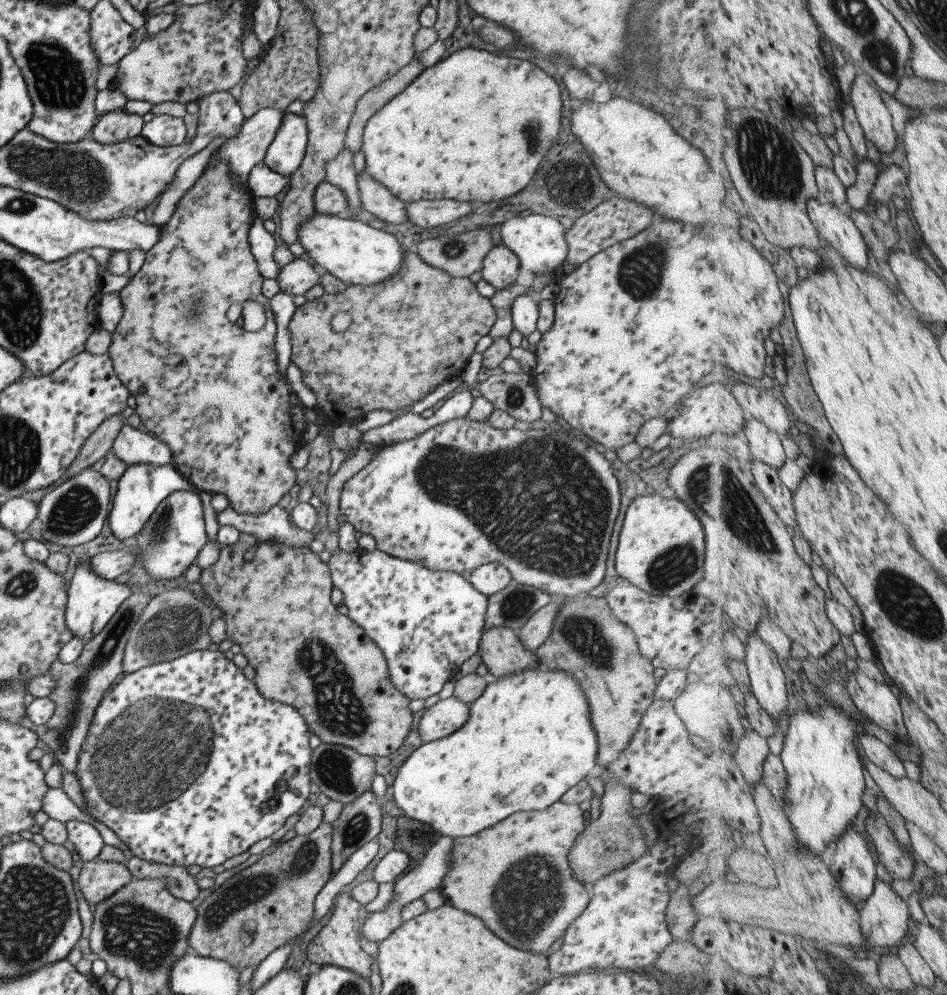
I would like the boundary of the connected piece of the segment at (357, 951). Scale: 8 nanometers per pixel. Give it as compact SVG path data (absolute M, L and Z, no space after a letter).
M340 891L331 904L331 916L326 924L316 933L316 935L308 942L305 948L305 958L311 964L317 966L325 966L325 964L333 964L345 970L351 970L355 974L359 974L361 978L369 978L369 966L373 961L373 956L367 954L361 949L361 934L359 928L363 927L363 922L367 918L367 910L363 906L359 906L351 897L349 892Z

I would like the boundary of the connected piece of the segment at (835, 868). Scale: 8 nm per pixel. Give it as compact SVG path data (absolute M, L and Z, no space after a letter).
M853 824L853 830L837 842L832 861L830 869L835 882L839 882L851 904L860 910L875 894L877 884L878 862L875 862L870 839Z

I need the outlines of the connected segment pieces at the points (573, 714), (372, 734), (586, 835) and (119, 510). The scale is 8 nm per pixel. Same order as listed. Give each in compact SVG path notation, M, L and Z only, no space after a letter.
M535 666L531 670L521 670L521 672L513 672L507 676L495 679L489 684L485 684L485 690L481 692L473 702L469 704L469 714L465 718L465 724L453 731L449 736L434 740L433 742L423 743L415 749L408 758L403 762L396 772L391 787L391 796L396 806L404 812L404 815L411 820L429 824L435 832L452 839L461 836L473 836L493 824L497 824L499 820L507 818L509 814L517 812L517 810L543 810L550 804L559 801L559 798L579 780L586 778L595 770L597 762L597 734L593 732L591 726L591 718L589 718L589 706L585 700L585 694L581 692L581 686L577 684L577 680L563 672L563 670L545 670L541 666Z
M239 532L239 540L221 547L217 560L201 569L198 583L203 598L211 600L214 613L226 622L225 638L239 645L247 666L255 670L257 692L265 700L295 708L305 719L309 732L323 744L344 746L370 757L393 754L411 728L413 716L407 708L410 700L393 690L381 650L331 604L328 566L307 546L287 548L281 542L255 540Z
M607 782L601 794L599 816L594 822L587 821L581 834L575 838L573 846L569 848L567 860L569 870L577 882L581 882L589 889L593 882L603 878L605 874L611 874L613 870L627 866L629 862L635 862L641 854L647 852L643 832L636 824L637 818L631 818L631 794L633 790L623 784L611 784Z
M131 464L127 465L125 472L117 480L117 488L111 500L111 510L108 513L107 526L117 540L130 543L131 539L148 518L152 516L158 504L173 491L197 490L184 479L173 464L159 466L157 464Z

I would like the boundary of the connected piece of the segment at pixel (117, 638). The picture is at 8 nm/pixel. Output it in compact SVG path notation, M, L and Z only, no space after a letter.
M144 591L134 592L125 598L121 606L115 610L115 614L109 618L109 622L103 626L103 630L89 642L84 642L80 654L73 662L63 664L54 660L49 666L51 668L49 673L55 680L55 688L51 690L47 698L55 704L55 710L53 710L53 716L45 724L35 728L35 734L47 748L52 749L54 761L61 764L67 772L73 772L73 775L77 766L77 756L79 756L81 744L91 724L93 712L97 704L101 702L101 698L107 694L115 677L121 673L121 658L127 638L135 622L141 616L141 610L150 600L149 596L143 593Z

